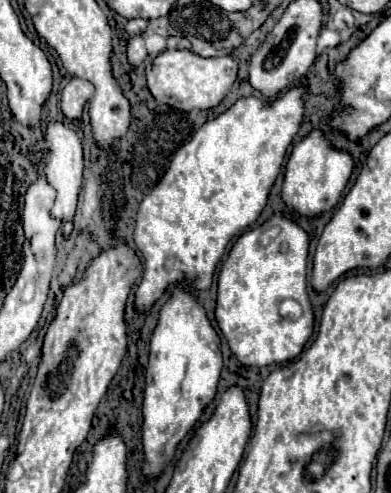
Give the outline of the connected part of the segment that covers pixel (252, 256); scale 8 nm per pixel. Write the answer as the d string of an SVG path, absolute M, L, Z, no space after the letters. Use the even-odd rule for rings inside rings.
M276 214L266 224L278 224L280 234L276 240L262 248L258 244L258 236L262 228L254 228L244 232L232 246L228 258L222 264L222 270L218 274L218 302L216 302L216 322L232 350L232 354L244 364L244 366L270 366L270 364L284 364L294 360L308 338L312 336L314 326L314 314L308 302L306 294L306 264L308 264L308 234L292 220ZM283 301L296 301L302 306L302 314L298 319L289 320L280 314L280 305Z

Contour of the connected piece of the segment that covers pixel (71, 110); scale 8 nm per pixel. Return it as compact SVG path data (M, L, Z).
M72 78L64 90L62 90L62 96L60 96L60 108L62 108L62 114L70 120L74 118L80 118L82 116L82 110L86 106L86 102L90 100L92 96L92 86L90 82L86 80L80 80L80 78Z

